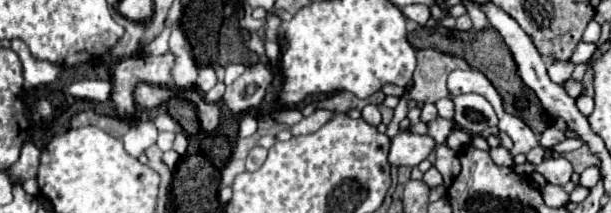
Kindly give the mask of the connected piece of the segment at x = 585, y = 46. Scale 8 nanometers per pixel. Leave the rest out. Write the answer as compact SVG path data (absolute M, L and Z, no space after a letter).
M581 41L577 47L575 47L575 51L573 51L573 55L571 55L571 63L585 63L585 61L589 61L591 59L591 55L593 55L593 51L595 51L595 45L593 43L585 43L585 41Z

